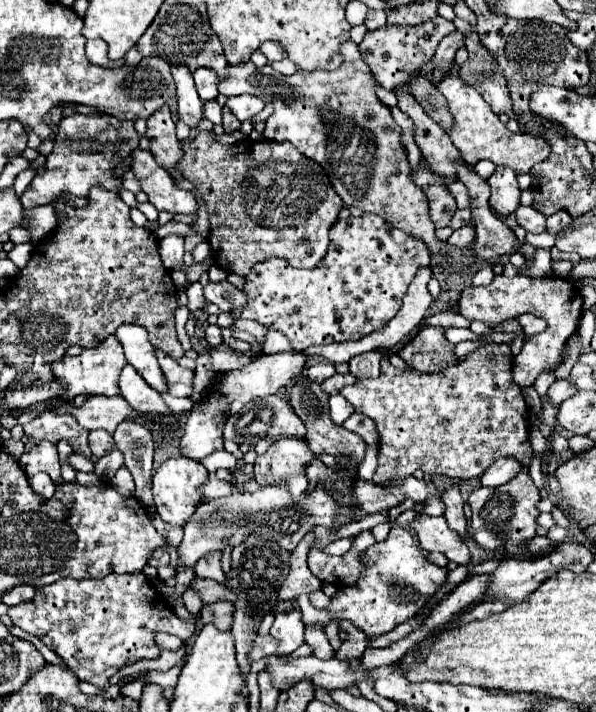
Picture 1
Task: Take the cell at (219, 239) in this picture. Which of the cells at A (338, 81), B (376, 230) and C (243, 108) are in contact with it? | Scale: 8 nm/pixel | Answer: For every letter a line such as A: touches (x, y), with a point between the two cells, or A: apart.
A: touches (315, 162)
B: touches (289, 263)
C: apart

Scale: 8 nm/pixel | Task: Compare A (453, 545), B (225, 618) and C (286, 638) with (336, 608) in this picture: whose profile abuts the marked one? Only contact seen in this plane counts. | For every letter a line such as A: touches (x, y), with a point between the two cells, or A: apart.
A: touches (416, 541)
B: apart
C: touches (301, 615)

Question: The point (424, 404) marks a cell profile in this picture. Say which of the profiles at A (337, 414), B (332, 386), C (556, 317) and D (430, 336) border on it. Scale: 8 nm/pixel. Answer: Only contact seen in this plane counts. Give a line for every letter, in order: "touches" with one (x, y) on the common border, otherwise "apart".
A: touches (348, 401)
B: touches (346, 386)
C: touches (511, 374)
D: touches (436, 372)

